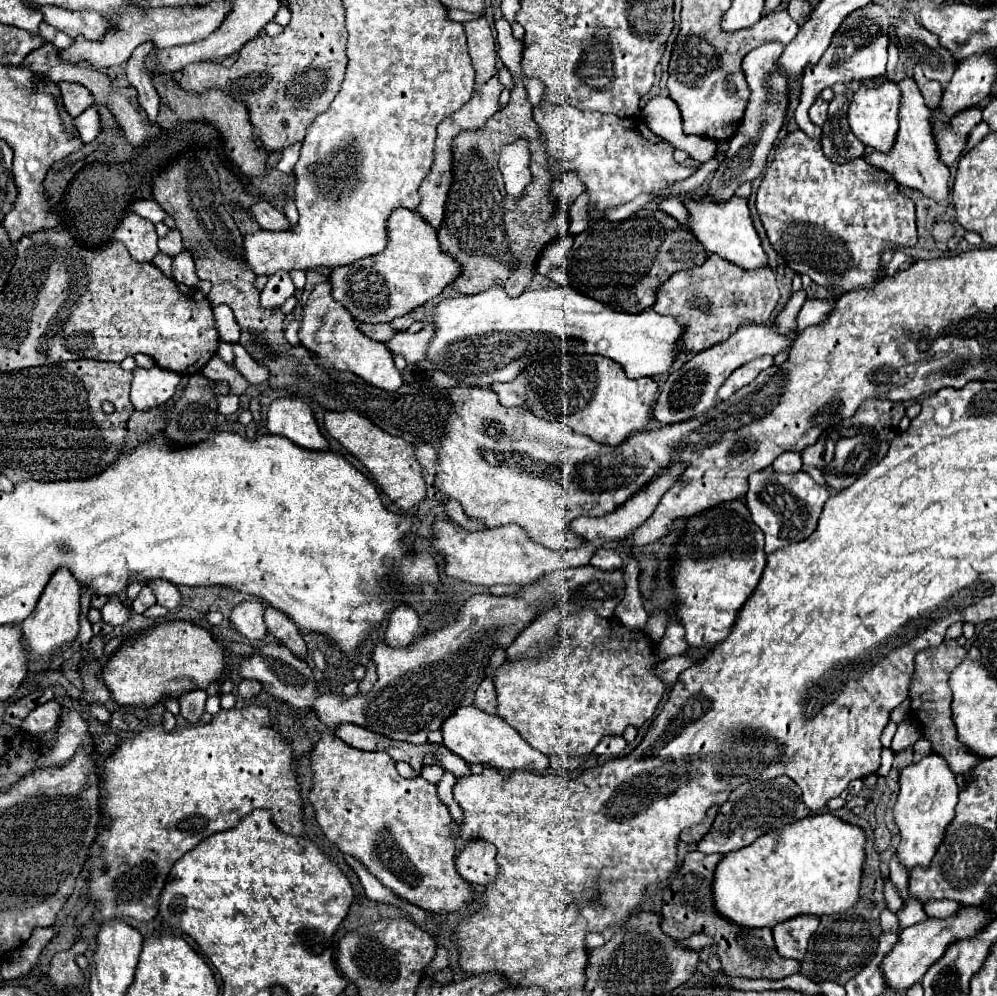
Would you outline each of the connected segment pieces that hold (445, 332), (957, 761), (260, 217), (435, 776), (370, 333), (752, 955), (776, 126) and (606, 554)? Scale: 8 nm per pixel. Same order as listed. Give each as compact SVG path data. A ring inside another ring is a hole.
M493 285L493 289L485 293L461 295L457 299L441 301L435 307L431 323L437 325L437 333L429 345L429 361L433 361L439 371L451 375L453 379L475 387L489 387L493 381L511 381L527 363L545 359L559 351L597 353L609 357L623 367L629 379L661 375L667 373L681 355L677 347L681 345L681 335L685 333L685 325L675 321L671 315L659 315L651 307L639 313L625 313L583 293L577 293L571 285L527 289L519 297L509 297L501 285Z
M943 641L939 647L929 647L919 651L915 655L915 671L909 683L909 699L911 699L911 717L913 721L917 719L917 723L921 725L921 733L931 741L933 751L947 761L953 775L961 775L967 779L973 773L973 769L981 763L981 757L969 751L967 745L963 745L957 739L955 723L951 719L951 689L947 683L951 669L957 663L961 663L961 657L965 657L965 653L967 651L957 641Z
M259 201L251 207L251 215L257 219L257 223L261 225L261 229L289 229L291 223L285 217L283 211L279 211L277 207L273 207L269 201Z
M425 765L421 769L421 777L427 779L429 783L437 783L441 779L441 775L443 775L443 769L439 769L439 765Z
M357 323L359 325L359 329L361 329L361 333L365 333L367 337L371 337L371 339L377 339L377 341L389 341L391 337L395 337L397 335L397 331L393 329L393 325L391 323L385 323L385 325L371 325L371 323Z
M701 851L687 853L681 867L677 869L671 883L663 889L663 923L661 929L675 939L687 939L695 933L705 933L717 941L713 947L705 947L701 951L701 961L707 961L709 955L717 955L723 965L723 973L731 977L747 977L747 979L785 979L793 973L799 973L799 963L793 959L785 959L777 953L773 935L769 927L763 929L745 929L723 921L717 911L713 911L713 895L711 881L713 871L721 855L703 855Z
M765 41L765 45L755 47L749 55L745 55L743 59L743 73L747 79L747 85L751 89L749 95L749 103L745 109L745 115L741 119L741 125L737 129L737 133L731 137L729 141L729 151L727 151L727 161L723 161L711 181L711 189L709 195L717 197L717 199L729 199L735 195L735 189L745 183L745 181L753 181L761 175L761 169L767 161L769 151L773 149L773 143L777 139L777 133L785 121L785 111L789 105L789 97L787 97L787 77L785 73L777 67L777 61L783 53L785 45L779 41Z
M597 549L595 555L591 557L591 565L595 567L601 567L601 569L607 569L607 571L613 571L613 569L619 569L619 565L623 565L619 553L611 551L611 549Z

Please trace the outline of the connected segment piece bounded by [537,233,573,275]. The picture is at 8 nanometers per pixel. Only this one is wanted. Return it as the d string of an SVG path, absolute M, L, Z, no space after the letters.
M563 233L561 237L557 237L555 241L551 241L545 249L543 249L543 255L537 263L537 271L541 275L547 275L555 265L561 265L569 253L573 245L573 237L569 233Z

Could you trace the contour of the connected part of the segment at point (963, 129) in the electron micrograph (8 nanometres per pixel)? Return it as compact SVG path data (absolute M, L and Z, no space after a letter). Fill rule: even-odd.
M971 107L961 111L957 117L941 117L937 111L933 111L931 121L937 145L941 149L941 161L951 167L953 163L957 163L961 151L965 149L971 129L981 121L981 109Z

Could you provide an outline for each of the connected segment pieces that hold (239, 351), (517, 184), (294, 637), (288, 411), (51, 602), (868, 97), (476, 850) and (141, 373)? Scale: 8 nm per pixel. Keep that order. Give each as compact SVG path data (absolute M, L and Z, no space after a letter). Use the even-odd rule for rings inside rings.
M233 343L233 351L235 351L235 369L251 383L251 385L261 385L267 377L269 377L269 371L259 365L245 349L243 345L239 343Z
M515 141L513 145L501 149L499 169L503 173L507 193L521 197L523 189L529 185L529 179L533 179L529 171L529 147L525 141Z
M265 605L265 623L267 623L269 633L279 643L283 643L293 655L303 657L307 653L305 641L303 641L299 629L295 627L295 623L285 613L281 613L279 609L275 609L271 605Z
M277 399L267 413L267 429L273 435L287 437L301 449L325 451L327 439L321 435L311 407L301 399Z
M59 567L51 575L51 581L45 585L35 605L35 611L21 625L23 641L27 645L27 653L31 659L53 655L57 649L69 645L75 639L79 631L79 611L81 611L79 597L81 597L81 583L77 583L77 579L71 575L69 569Z
M891 81L881 85L881 89L861 89L861 93L853 97L853 105L849 105L851 131L861 143L873 147L875 151L889 153L895 145L895 137L899 129L899 105L901 105L901 91Z
M469 841L463 851L455 857L457 873L471 885L489 885L497 877L497 849L483 841Z
M153 365L151 369L137 369L133 371L131 383L131 403L135 409L151 409L167 403L173 395L177 385L181 383L181 375L161 369Z

